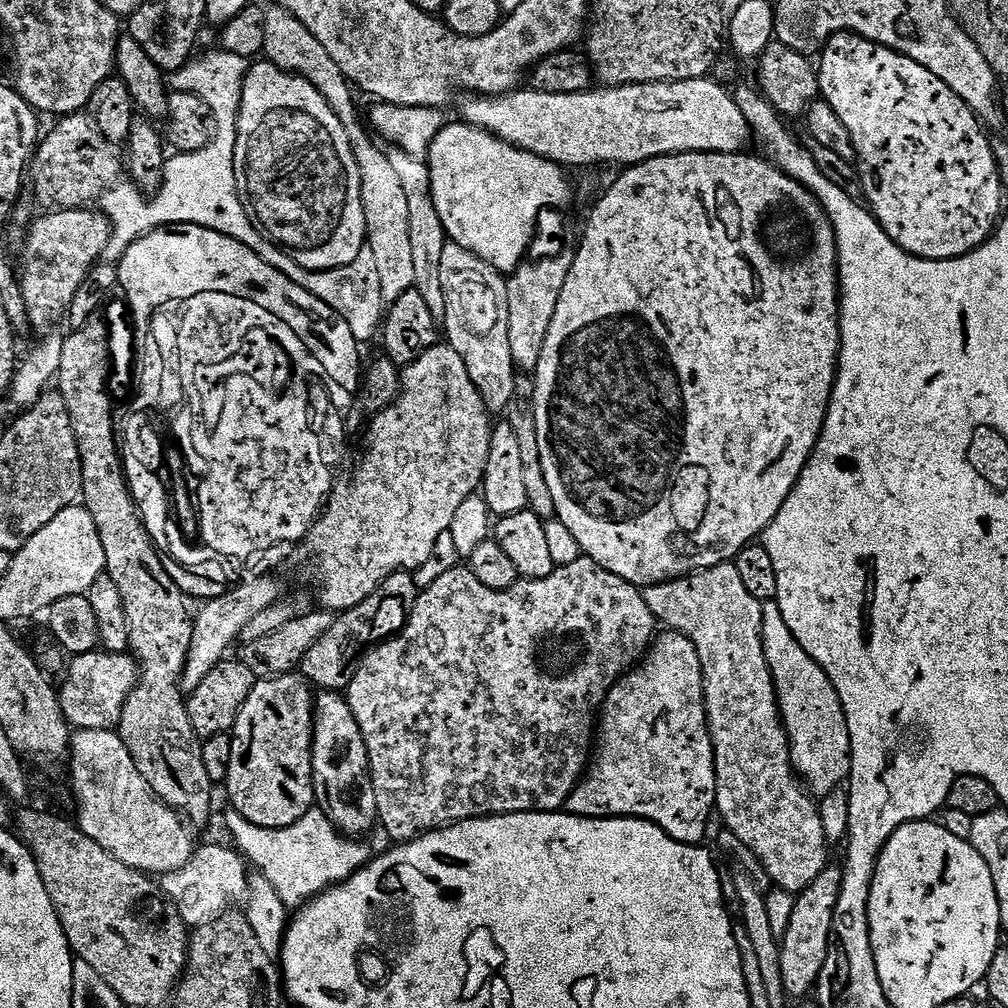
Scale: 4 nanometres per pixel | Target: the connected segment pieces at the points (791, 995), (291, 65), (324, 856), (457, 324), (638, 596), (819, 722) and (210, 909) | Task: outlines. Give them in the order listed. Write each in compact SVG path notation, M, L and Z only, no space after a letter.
M829 863L822 874L818 874L818 878L814 878L814 882L806 886L806 890L795 893L796 901L794 911L790 913L790 922L787 923L783 936L779 937L782 986L789 1001L803 1001L815 989L822 974L843 873L843 867L839 863Z
M279 6L264 8L264 39L263 55L267 63L278 66L295 76L306 78L326 98L330 110L338 114L346 134L350 138L350 150L354 150L354 158L358 162L358 174L362 182L362 210L366 214L366 230L368 238L366 246L374 254L374 263L378 265L378 282L382 288L385 305L393 304L402 294L415 288L414 258L410 247L410 209L406 202L406 194L390 163L387 151L374 139L367 127L360 125L359 112L352 98L353 85L338 70L334 58L322 47L322 42L298 22L298 18L290 10Z
M228 810L225 811L224 824L228 827L228 832L232 835L231 843L235 849L251 864L253 869L258 870L259 875L264 876L274 886L278 892L278 898L282 898L285 906L303 906L317 896L320 892L325 892L333 884L341 884L343 880L348 880L355 872L363 868L370 859L370 852L363 848L361 841L356 838L349 838L340 833L330 822L328 813L323 810L313 810L307 812L294 826L285 828L263 828L254 826L254 822L246 822L242 814Z
M454 242L445 243L440 262L442 274L442 298L446 300L446 314L442 321L442 332L446 335L447 344L466 362L466 374L470 374L470 382L482 394L482 402L486 402L489 413L507 413L508 403L512 397L512 385L518 369L510 354L510 302L508 301L508 282L505 273L494 270L490 262L482 262L478 254L458 246Z
M587 558L555 567L546 578L520 578L516 584L504 590L492 590L481 584L468 566L457 566L442 574L434 586L423 589L417 595L404 629L391 640L376 645L360 661L346 690L348 705L350 710L354 710L358 730L362 730L362 738L366 742L379 827L384 827L385 834L392 842L407 842L423 833L459 824L462 820L509 816L515 812L561 811L590 763L594 751L594 733L598 728L598 713L604 707L608 690L648 651L657 628L658 621L652 615L650 606L646 606L643 591Z
M764 604L761 628L762 646L776 687L776 702L788 735L788 747L792 750L795 775L821 798L841 787L852 775L850 730L846 726L842 702L822 666L818 666L818 662L798 646L794 634L790 634L790 626L786 626L779 604Z
M204 844L195 849L184 866L159 877L158 886L165 897L182 914L189 929L195 930L214 922L221 914L245 899L250 875L245 859L233 848Z

